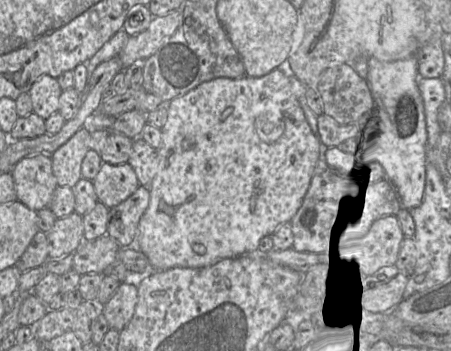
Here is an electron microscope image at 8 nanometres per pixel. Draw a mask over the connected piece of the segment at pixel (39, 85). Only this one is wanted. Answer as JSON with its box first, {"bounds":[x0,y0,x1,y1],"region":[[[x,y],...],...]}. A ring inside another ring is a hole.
{"bounds":[28,75,63,119],"region":[[[43,75],[33,83],[28,94],[32,101],[33,113],[47,119],[59,110],[59,99],[63,89],[57,78]]]}

